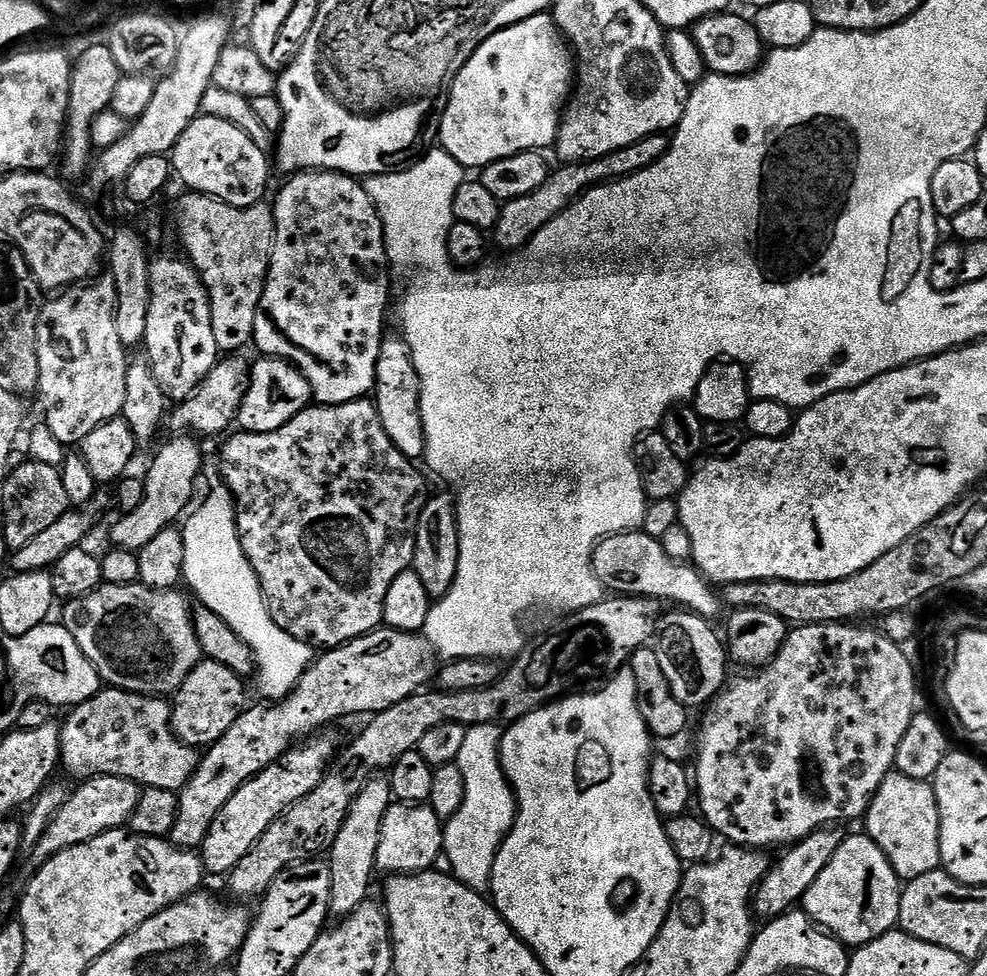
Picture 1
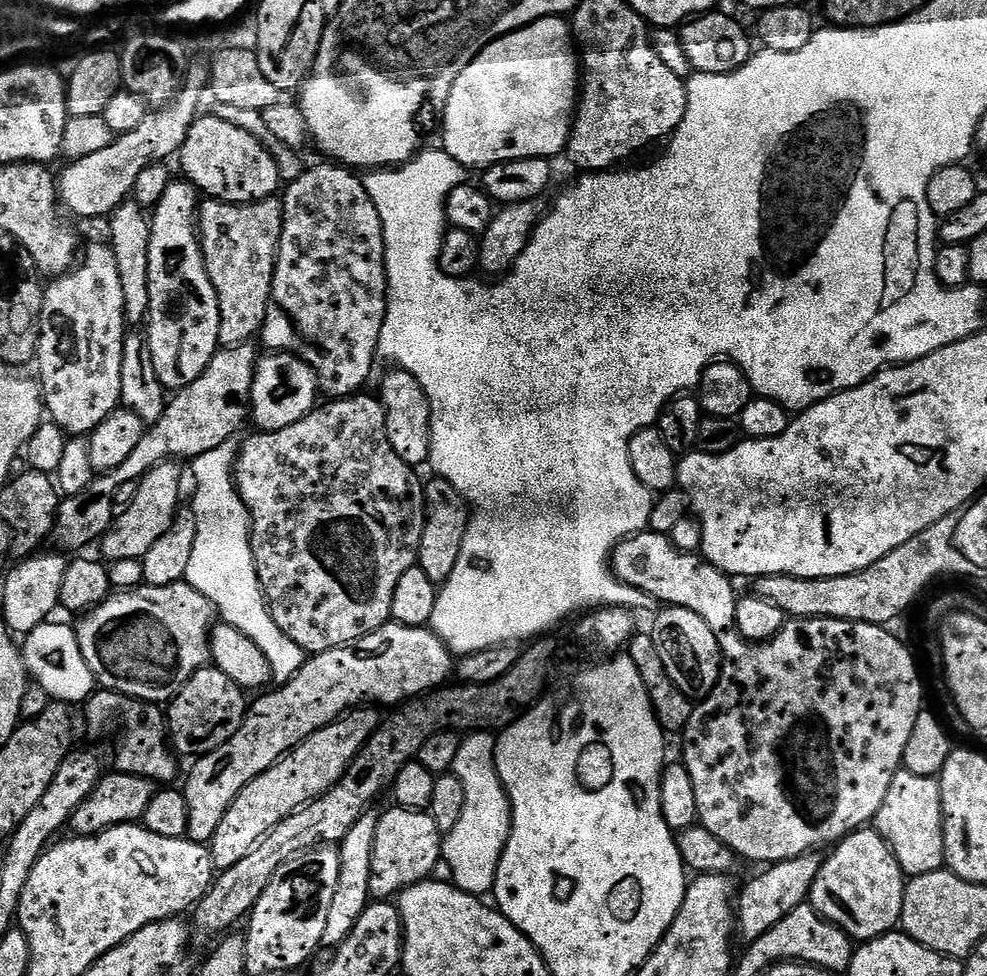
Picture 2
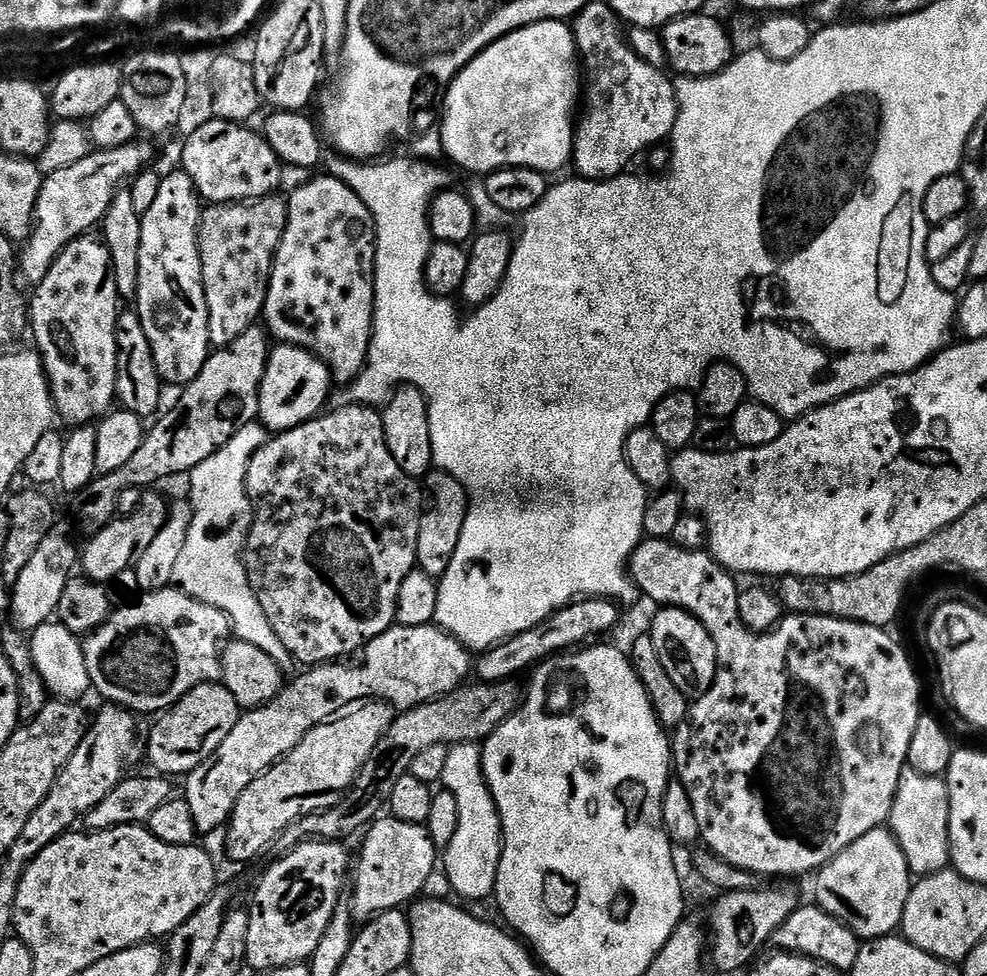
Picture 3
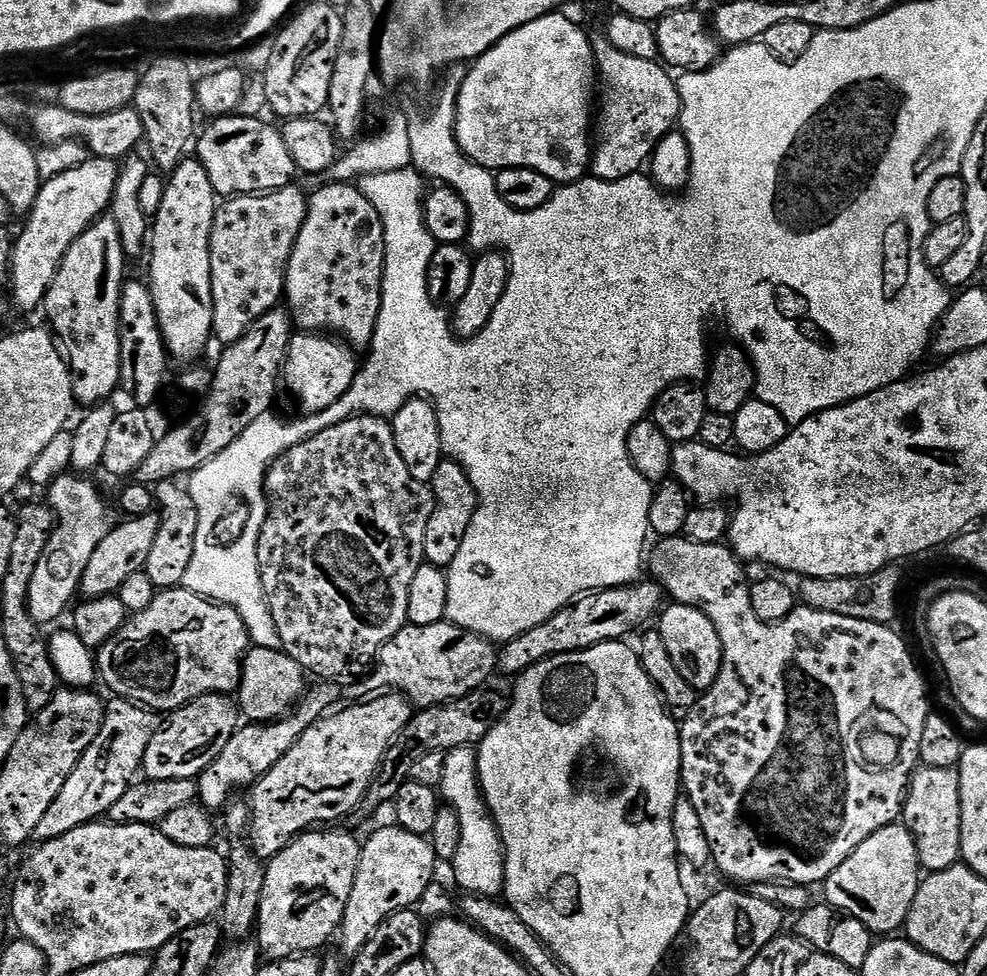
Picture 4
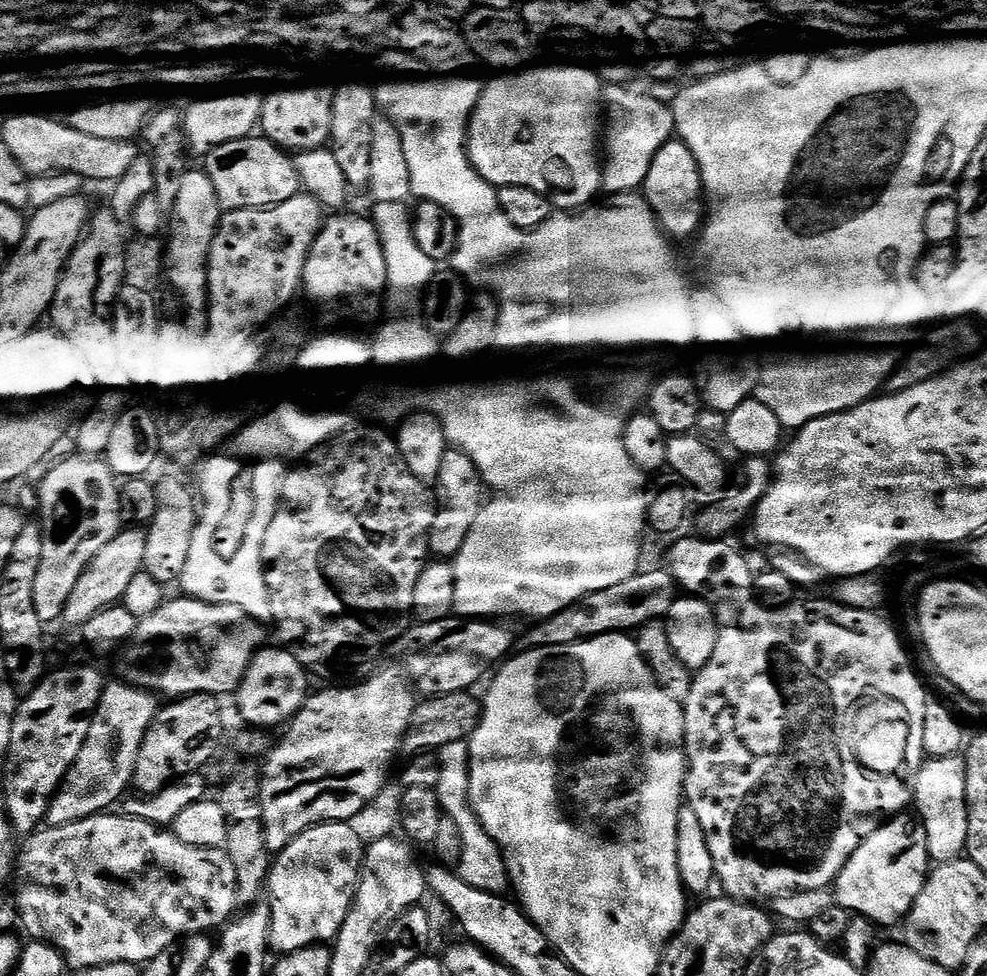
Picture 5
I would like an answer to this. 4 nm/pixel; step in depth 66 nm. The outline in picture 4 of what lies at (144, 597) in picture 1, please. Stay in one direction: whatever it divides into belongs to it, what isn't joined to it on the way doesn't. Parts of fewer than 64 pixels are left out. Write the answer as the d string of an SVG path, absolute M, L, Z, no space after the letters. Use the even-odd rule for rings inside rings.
M179 587L161 591L146 610L129 615L123 628L100 645L94 659L99 683L104 683L112 694L123 694L149 710L167 714L200 696L235 693L240 686L240 668L249 647L248 627L233 608Z

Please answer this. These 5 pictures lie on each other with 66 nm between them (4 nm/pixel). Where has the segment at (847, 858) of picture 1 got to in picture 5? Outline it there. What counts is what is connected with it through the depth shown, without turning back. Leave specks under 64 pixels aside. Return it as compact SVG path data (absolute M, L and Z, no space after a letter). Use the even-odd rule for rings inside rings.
M896 814L887 821L888 825L877 827L866 839L860 843L858 850L846 862L846 866L838 873L834 881L835 903L847 912L857 916L864 916L873 925L899 925L909 910L914 906L918 894L922 894L922 886L928 881L930 871L930 857L928 843L923 827L908 814Z

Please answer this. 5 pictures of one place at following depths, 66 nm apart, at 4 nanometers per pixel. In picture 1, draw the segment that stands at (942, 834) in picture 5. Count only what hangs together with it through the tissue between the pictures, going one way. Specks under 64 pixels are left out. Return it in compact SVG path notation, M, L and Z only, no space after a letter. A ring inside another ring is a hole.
M893 770L872 799L867 820L866 835L886 854L901 881L922 878L922 874L940 868L940 811L936 791L929 781L906 778L906 774Z

